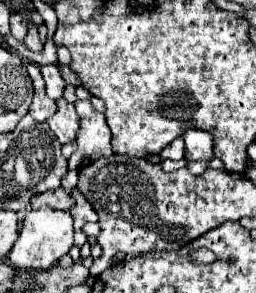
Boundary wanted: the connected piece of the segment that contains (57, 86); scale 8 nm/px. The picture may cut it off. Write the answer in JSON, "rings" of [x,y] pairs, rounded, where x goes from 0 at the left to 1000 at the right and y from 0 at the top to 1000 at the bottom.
{"rings":[[[160,225],[160,253],[168,253],[168,273],[184,287],[184,321],[199,341],[230,341],[246,334],[246,300],[254,300],[254,280],[223,239],[223,225]]]}

